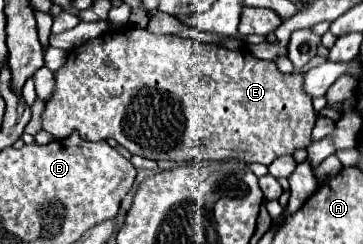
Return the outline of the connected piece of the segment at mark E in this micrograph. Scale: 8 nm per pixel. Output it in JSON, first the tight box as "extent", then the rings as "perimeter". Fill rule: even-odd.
{"extent":[42,26,326,166],"perimeter":[[[126,26],[122,30],[106,32],[106,34],[98,36],[98,38],[94,38],[94,40],[88,40],[86,44],[78,46],[78,50],[74,50],[68,56],[66,64],[60,66],[54,72],[54,92],[52,92],[50,100],[46,100],[46,106],[44,106],[44,112],[42,112],[42,128],[46,132],[50,132],[54,138],[68,138],[74,132],[78,132],[82,140],[92,140],[92,142],[114,138],[128,152],[144,156],[144,158],[152,158],[152,160],[174,160],[174,162],[242,160],[246,164],[260,162],[260,164],[268,166],[278,156],[294,154],[294,150],[308,148],[312,144],[312,128],[314,128],[314,122],[316,122],[318,116],[316,116],[316,112],[312,108],[312,100],[302,90],[302,74],[312,66],[322,65],[322,62],[326,62],[326,60],[316,56],[300,72],[284,74],[284,72],[280,72],[276,68],[274,62],[260,60],[260,58],[252,56],[248,50],[226,50],[226,48],[222,48],[218,44],[200,44],[200,42],[196,42],[192,38],[180,38],[180,36],[170,36],[170,34],[152,34],[146,28]]]}

